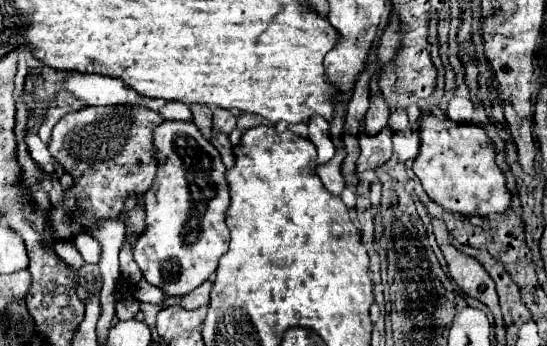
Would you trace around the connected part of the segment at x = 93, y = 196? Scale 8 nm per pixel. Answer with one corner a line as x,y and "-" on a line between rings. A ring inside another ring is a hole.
120,105
120,107
84,107
80,111
68,113
62,117
54,129
52,129
52,139
48,143
50,155
64,167
68,175
74,177
74,185
64,193
62,203
54,205
48,211
48,223
52,225
52,233
56,233
58,241
68,241
74,239
80,233
94,235
98,221
104,219
114,219
124,211
124,203
128,197
136,197
136,205
126,213
126,233
128,235
140,235
144,231
144,205
142,205
142,195
150,189
154,175
156,175
156,161
152,157
152,133
154,127
160,125
164,119
160,113
150,111
140,105
-
78,221
78,229
70,229
68,223

